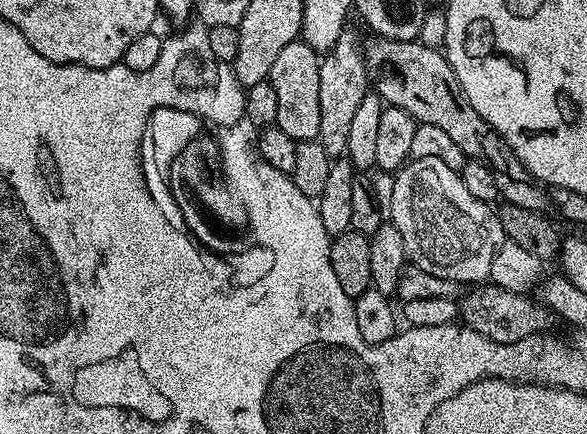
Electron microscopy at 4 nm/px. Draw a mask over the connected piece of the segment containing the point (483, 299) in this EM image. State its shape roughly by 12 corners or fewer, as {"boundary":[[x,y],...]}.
{"boundary":[[475,285],[461,325],[500,344],[549,331],[551,311],[525,293]]}

